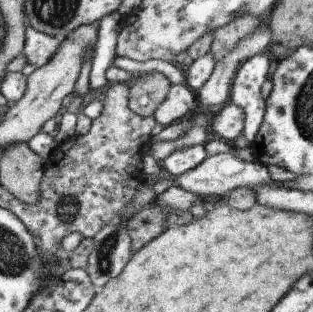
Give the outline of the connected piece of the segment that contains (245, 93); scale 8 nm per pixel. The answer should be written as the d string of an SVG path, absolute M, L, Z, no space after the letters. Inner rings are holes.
M255 54L238 66L231 88L229 88L229 103L241 106L245 112L245 122L242 135L251 146L257 130L263 120L265 99L260 95L260 88L269 76L269 58Z

